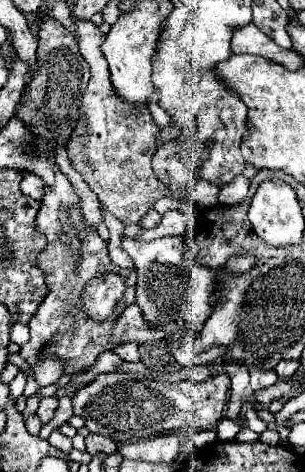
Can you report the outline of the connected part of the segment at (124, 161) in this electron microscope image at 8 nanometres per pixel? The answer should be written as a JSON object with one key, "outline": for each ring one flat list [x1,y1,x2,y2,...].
{"outline":[[77,22,77,32,79,52,91,68,91,80,81,98,79,122,71,142,67,144,67,154,73,168,83,176,87,186,113,216,125,224,139,222,169,190,157,178,151,164,159,148,157,136,161,134,161,128,153,122,147,110,133,114,131,106,121,102,121,98,113,92,109,84,109,68,99,48,105,40,99,28,91,22]]}

